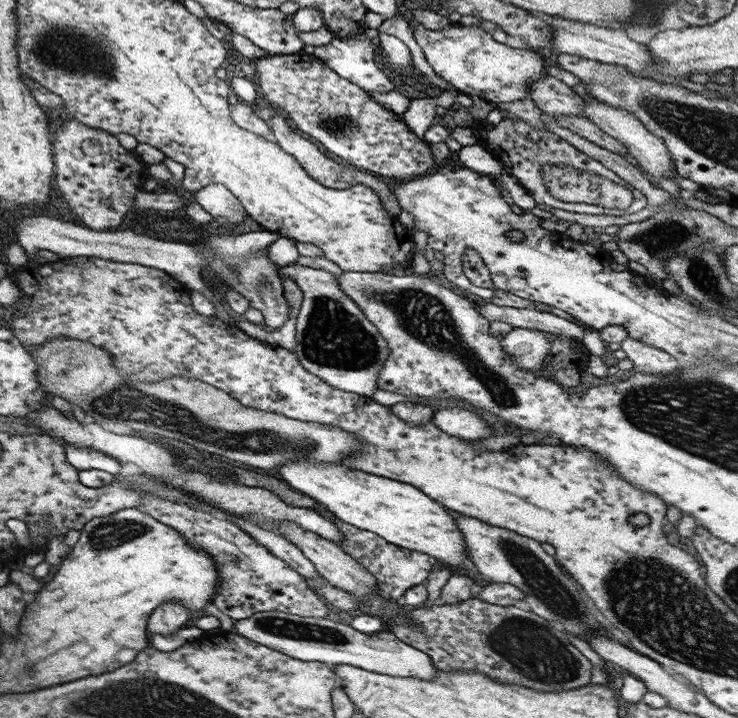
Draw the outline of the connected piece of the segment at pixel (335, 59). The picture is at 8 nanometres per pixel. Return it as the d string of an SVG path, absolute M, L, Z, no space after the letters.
M364 27L359 36L355 34L355 38L333 37L327 44L319 46L303 45L301 49L303 49L303 52L323 61L323 64L329 66L340 78L345 78L345 80L359 86L364 91L373 90L373 92L385 94L385 92L393 90L394 84L391 77L381 71L374 62L373 51L375 51L378 44L378 30Z

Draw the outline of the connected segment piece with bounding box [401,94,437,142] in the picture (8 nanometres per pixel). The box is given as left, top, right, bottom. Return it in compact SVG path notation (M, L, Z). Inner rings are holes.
M415 94L413 97L409 97L409 104L401 116L403 123L409 128L409 131L423 142L425 142L423 133L429 127L431 118L433 118L437 108L433 104L433 100L436 99Z

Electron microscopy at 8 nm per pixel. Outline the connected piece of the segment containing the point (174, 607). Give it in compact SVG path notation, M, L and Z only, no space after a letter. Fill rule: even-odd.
M163 602L161 606L157 606L157 610L151 612L149 622L147 622L147 630L155 632L155 634L167 635L181 629L181 626L191 618L189 610L177 602Z

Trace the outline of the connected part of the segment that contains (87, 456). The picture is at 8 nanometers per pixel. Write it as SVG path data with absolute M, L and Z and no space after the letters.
M60 442L59 444L65 453L66 462L77 471L101 470L112 476L119 474L121 464L117 459L103 452L94 452L89 448L76 448L67 442Z

